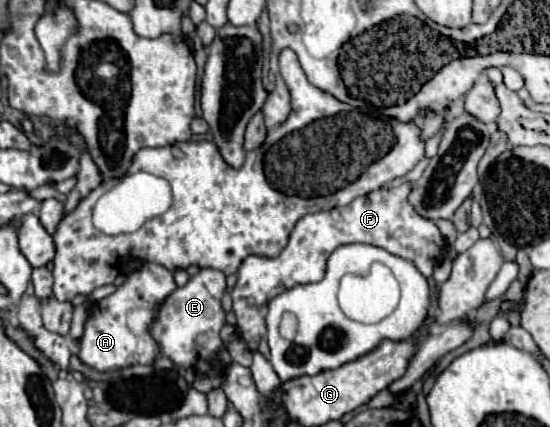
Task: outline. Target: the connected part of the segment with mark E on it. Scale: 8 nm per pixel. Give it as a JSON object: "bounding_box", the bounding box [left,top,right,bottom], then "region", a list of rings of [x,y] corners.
{"bounding_box":[152,269,230,373],"region":[[[200,269],[184,287],[178,287],[168,301],[158,309],[156,321],[152,323],[152,337],[158,341],[162,355],[170,357],[176,369],[192,367],[198,373],[204,373],[212,365],[212,357],[216,355],[220,365],[230,363],[230,355],[222,345],[218,333],[224,327],[224,311],[220,299],[226,291],[226,275],[216,269]]]}

